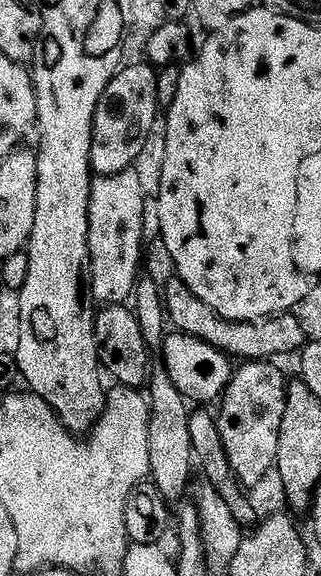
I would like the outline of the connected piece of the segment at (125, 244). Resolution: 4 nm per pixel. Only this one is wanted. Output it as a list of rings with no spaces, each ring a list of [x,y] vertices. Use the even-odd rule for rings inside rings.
[[[136,169],[124,170],[115,176],[94,177],[89,197],[89,273],[88,289],[97,304],[125,304],[132,299],[141,270],[141,237],[145,226],[141,217],[145,214],[145,186]]]

